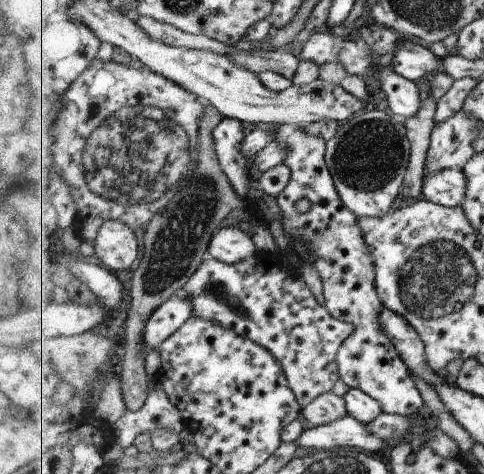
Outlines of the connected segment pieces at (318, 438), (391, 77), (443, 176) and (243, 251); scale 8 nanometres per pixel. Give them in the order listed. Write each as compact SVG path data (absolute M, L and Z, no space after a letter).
M349 415L329 424L308 428L296 439L302 453L351 447L380 454L385 446L383 441L370 433L361 421Z
M379 67L378 70L376 80L388 101L390 112L401 120L417 115L422 101L415 82L397 74L391 67Z
M445 169L433 176L425 176L422 198L427 198L446 207L457 207L466 199L467 189L468 178L463 169Z
M221 227L214 234L208 248L208 255L224 263L235 264L249 259L258 252L253 236L241 227Z

